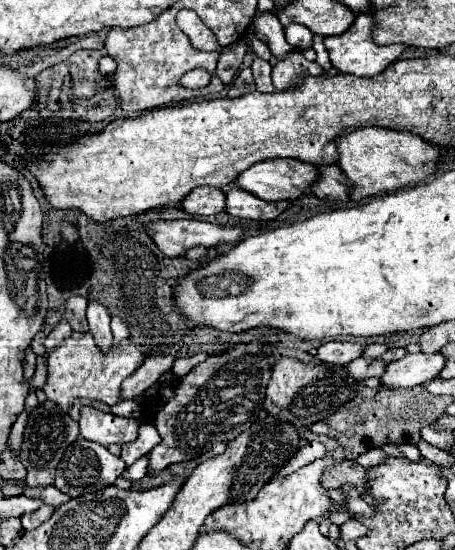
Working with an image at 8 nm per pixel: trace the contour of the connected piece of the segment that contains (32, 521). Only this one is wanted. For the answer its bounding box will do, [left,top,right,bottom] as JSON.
[22,504,54,530]

